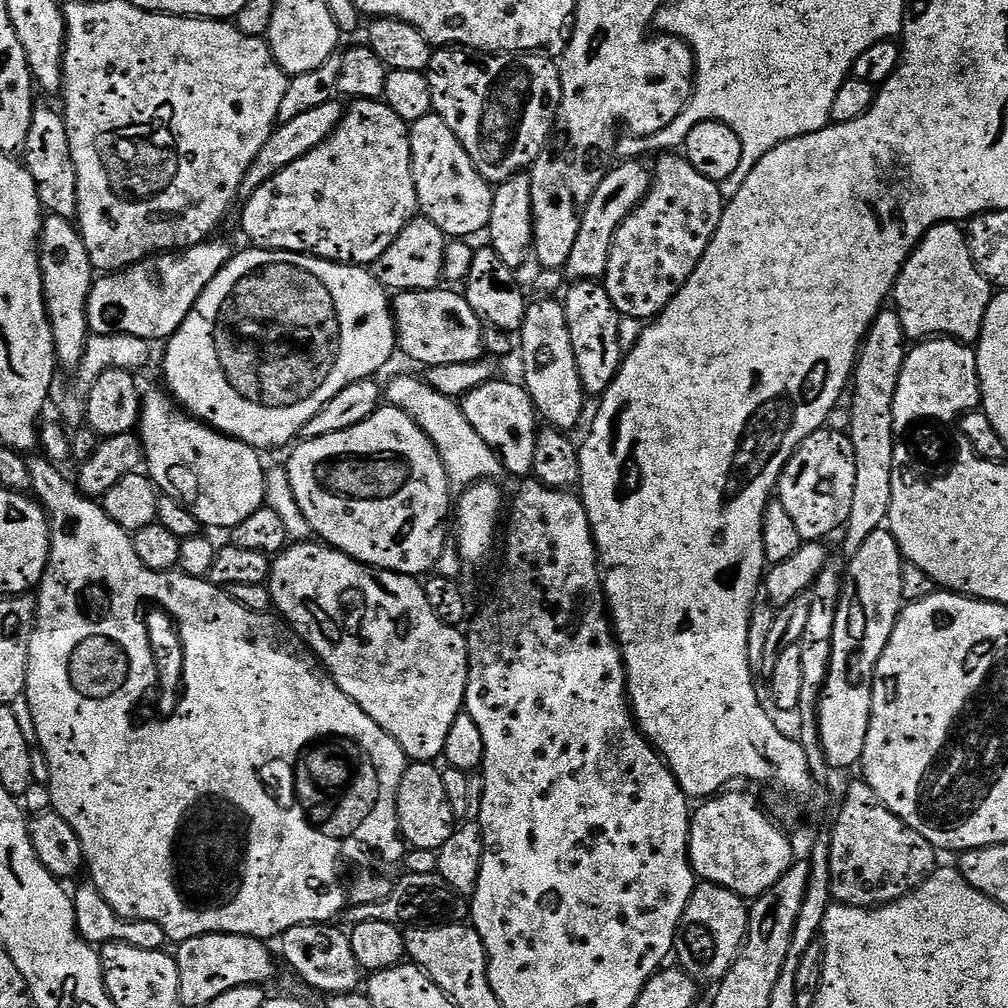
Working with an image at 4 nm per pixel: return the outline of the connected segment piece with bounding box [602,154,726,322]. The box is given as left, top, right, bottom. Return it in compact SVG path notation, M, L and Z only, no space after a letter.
M664 154L660 158L656 172L654 168L651 173L647 194L614 234L614 242L610 246L610 262L602 281L606 294L610 294L610 302L614 302L621 317L629 316L641 322L659 316L660 311L672 301L674 294L686 286L690 274L694 274L698 262L706 254L706 246L710 246L718 230L726 203L726 198L720 193L720 184L698 174L698 170L694 170L694 166L690 166L683 155Z

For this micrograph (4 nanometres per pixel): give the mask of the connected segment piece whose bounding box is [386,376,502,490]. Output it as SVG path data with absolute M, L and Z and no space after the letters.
M396 376L389 382L388 388L386 384L386 400L391 407L400 408L410 418L414 418L414 422L427 434L430 442L434 442L453 489L469 488L479 480L495 481L496 475L501 475L500 457L493 448L486 446L486 442L482 442L478 430L474 430L474 426L466 422L463 407L453 397L438 394L438 390L431 388L423 379Z

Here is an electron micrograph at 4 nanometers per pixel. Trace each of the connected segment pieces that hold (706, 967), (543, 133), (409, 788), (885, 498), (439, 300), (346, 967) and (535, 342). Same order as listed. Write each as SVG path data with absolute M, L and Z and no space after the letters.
M697 883L696 889L690 894L690 902L686 902L686 910L682 914L680 925L676 931L674 956L675 959L680 959L679 967L701 985L715 986L719 984L721 978L730 970L730 966L734 966L740 953L740 947L743 946L744 940L747 938L748 911L749 905L746 903L745 897L734 894L717 884Z
M436 50L432 53L426 75L430 82L432 112L450 126L484 180L497 186L531 169L540 151L548 145L548 138L556 125L556 112L560 108L562 82L555 59L547 60L539 51L473 54L468 50Z
M413 761L403 772L399 783L396 813L399 816L401 836L415 851L437 852L446 844L450 834L455 832L456 817L450 809L449 799L446 798L441 774L442 770L435 763Z
M886 306L880 311L878 318L874 318L863 344L860 345L860 354L856 357L856 367L850 381L850 396L852 392L850 405L853 417L847 432L847 435L852 437L854 462L856 463L854 503L850 506L850 518L842 532L845 552L843 555L848 558L858 554L862 542L866 542L866 538L870 538L870 534L885 527L888 519L892 469L897 463L896 440L898 440L898 434L894 430L894 390L898 390L898 374L902 374L902 362L906 362L909 347L908 335L902 330L902 322L898 318L895 307Z
M447 287L431 288L428 292L401 292L391 301L392 315L396 318L396 339L401 353L423 366L474 362L485 355L482 321L474 314L468 299L459 291L447 292Z
M331 923L327 924L299 924L290 930L286 930L278 937L278 944L282 948L282 954L287 964L310 986L326 992L328 996L347 995L353 993L360 980L362 980L362 969L357 962L353 952L352 938L347 931L340 928L332 928Z
M532 300L528 305L524 321L518 333L518 357L524 363L522 383L534 402L539 419L545 425L560 429L561 432L571 433L572 427L584 416L584 400L586 393L580 375L578 362L574 362L574 346L570 342L570 330L566 322L563 303L557 300Z

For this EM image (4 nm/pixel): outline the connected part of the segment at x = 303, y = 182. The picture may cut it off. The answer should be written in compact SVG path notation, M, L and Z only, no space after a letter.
M383 99L378 100L353 100L347 105L344 117L340 119L340 125L332 131L330 138L322 142L310 154L290 162L282 171L268 180L253 196L247 197L244 203L244 232L249 236L251 243L258 248L271 248L274 252L302 252L309 256L316 256L320 260L330 260L333 264L350 264L353 266L371 266L386 251L386 246L398 238L398 234L405 228L409 220L417 215L416 187L414 186L414 174L412 173L412 137L410 126Z

